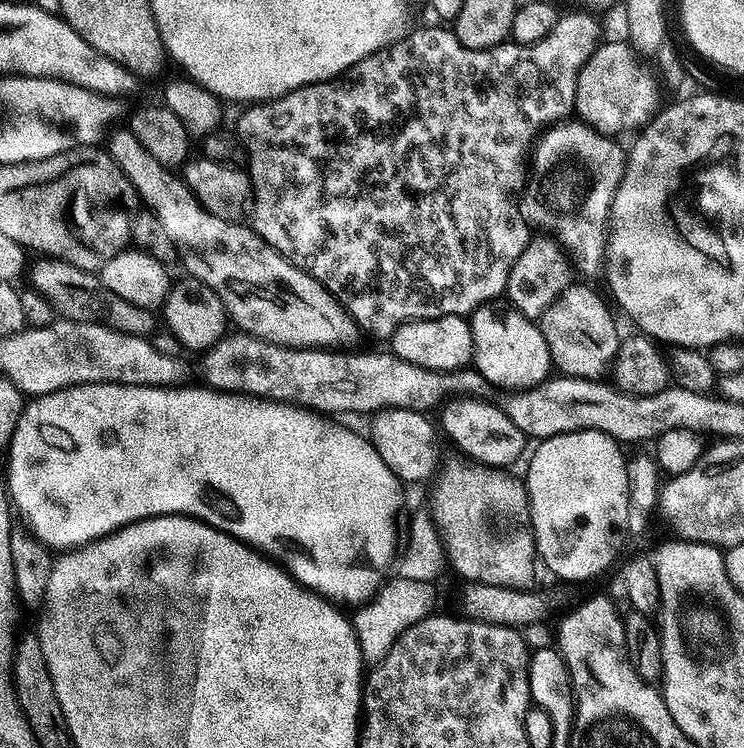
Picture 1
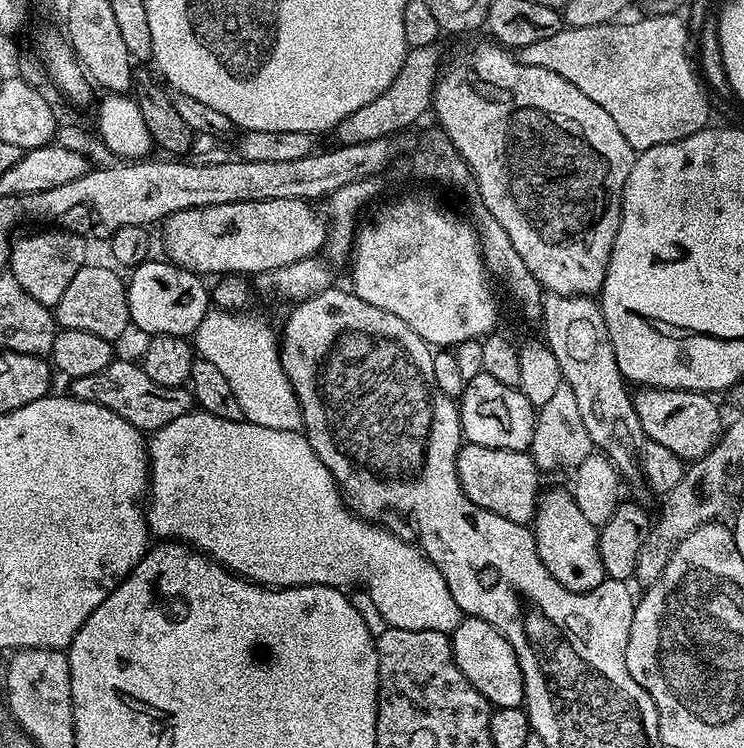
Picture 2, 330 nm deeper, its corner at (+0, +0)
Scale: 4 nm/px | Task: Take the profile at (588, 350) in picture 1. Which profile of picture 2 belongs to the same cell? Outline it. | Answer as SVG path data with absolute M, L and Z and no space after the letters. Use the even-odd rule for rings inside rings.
M640 388L633 395L632 405L642 422L642 430L648 440L666 446L685 462L701 460L716 445L722 431L720 408L711 395L702 392L687 392L673 388Z

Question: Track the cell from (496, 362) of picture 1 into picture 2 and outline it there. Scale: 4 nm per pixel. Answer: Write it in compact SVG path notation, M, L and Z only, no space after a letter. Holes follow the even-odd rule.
M481 372L464 385L464 394L459 397L460 430L463 439L470 444L528 452L538 427L537 409L528 401L519 387L502 386L498 378Z

